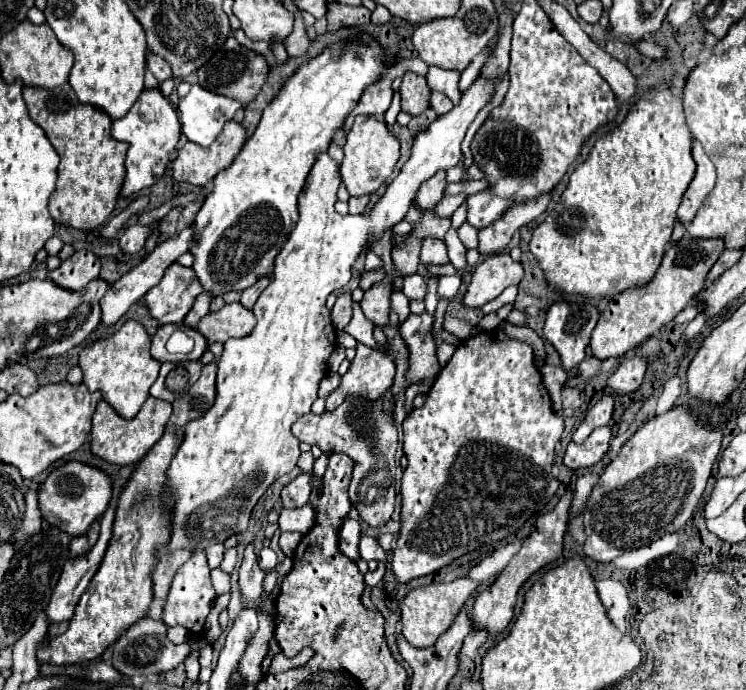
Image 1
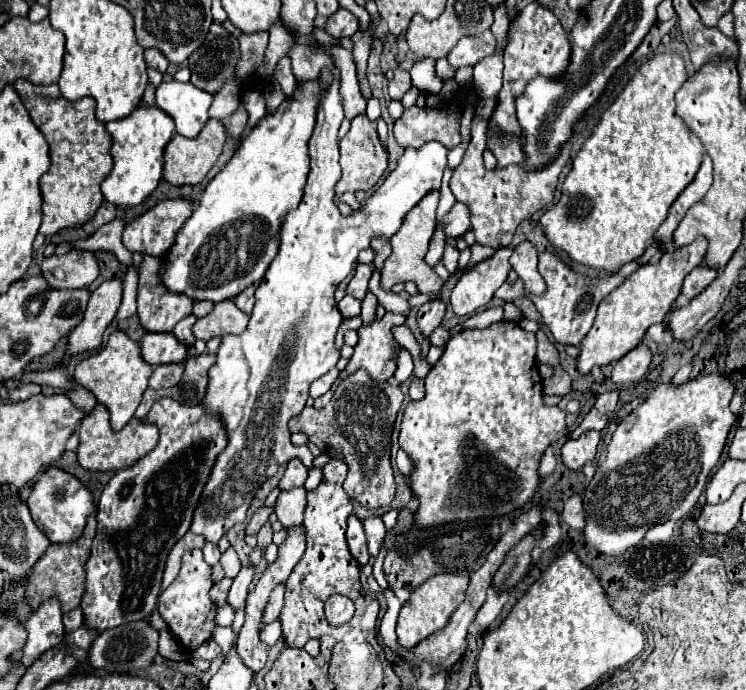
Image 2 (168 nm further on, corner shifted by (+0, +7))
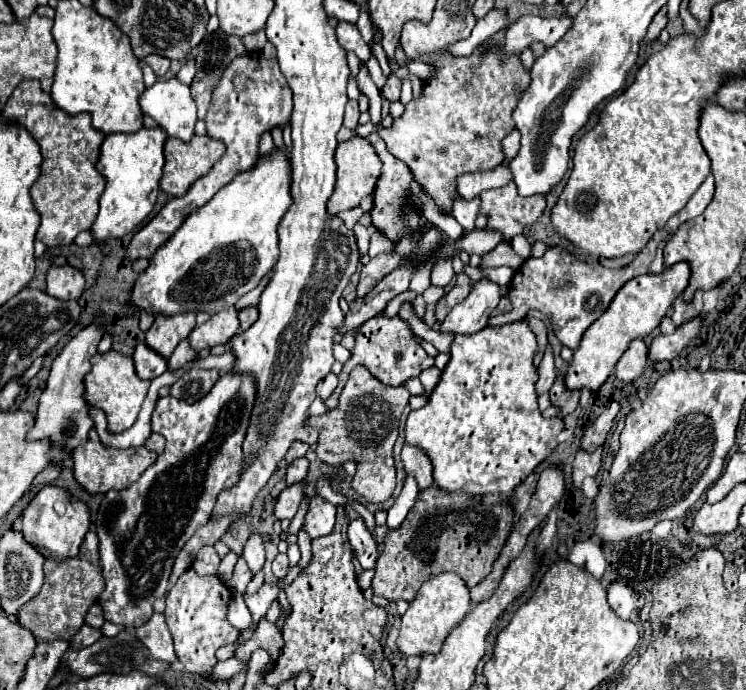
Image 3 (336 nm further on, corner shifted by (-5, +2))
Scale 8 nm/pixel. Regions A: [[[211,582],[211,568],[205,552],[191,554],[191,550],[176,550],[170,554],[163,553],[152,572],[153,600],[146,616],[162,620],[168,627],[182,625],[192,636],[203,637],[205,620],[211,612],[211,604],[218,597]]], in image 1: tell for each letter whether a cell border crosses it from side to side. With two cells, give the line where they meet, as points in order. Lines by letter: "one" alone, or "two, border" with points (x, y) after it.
A: two, border (192, 554), (177, 569), (170, 582), (170, 588), (159, 617), (160, 619)

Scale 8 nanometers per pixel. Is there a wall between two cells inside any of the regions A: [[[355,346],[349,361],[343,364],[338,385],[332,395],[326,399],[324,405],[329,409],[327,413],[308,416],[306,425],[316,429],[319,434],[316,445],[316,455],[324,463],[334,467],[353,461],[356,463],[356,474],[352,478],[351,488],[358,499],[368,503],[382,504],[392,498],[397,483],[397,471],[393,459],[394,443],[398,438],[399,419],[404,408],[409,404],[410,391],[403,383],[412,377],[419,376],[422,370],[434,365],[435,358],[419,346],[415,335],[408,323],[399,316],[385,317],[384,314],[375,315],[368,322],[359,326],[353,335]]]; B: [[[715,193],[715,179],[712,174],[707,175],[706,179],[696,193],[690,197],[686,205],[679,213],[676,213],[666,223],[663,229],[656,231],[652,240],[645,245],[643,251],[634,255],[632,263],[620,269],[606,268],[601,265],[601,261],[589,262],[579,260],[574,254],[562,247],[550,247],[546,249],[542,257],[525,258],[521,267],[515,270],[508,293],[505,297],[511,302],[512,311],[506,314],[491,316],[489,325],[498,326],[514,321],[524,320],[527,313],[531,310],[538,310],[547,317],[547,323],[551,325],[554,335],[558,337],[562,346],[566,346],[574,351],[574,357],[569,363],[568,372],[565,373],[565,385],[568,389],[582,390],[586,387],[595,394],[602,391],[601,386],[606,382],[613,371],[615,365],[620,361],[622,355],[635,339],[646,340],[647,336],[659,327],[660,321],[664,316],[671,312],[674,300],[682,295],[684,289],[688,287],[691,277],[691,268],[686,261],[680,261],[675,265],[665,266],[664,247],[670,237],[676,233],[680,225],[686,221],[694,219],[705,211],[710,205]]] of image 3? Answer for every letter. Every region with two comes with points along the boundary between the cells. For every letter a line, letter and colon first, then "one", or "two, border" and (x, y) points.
A: two, border (402, 384), (385, 384), (358, 364), (349, 373), (341, 388), (337, 404), (329, 410)
B: two, border (665, 266), (660, 272), (644, 273), (631, 278), (583, 333), (574, 351)

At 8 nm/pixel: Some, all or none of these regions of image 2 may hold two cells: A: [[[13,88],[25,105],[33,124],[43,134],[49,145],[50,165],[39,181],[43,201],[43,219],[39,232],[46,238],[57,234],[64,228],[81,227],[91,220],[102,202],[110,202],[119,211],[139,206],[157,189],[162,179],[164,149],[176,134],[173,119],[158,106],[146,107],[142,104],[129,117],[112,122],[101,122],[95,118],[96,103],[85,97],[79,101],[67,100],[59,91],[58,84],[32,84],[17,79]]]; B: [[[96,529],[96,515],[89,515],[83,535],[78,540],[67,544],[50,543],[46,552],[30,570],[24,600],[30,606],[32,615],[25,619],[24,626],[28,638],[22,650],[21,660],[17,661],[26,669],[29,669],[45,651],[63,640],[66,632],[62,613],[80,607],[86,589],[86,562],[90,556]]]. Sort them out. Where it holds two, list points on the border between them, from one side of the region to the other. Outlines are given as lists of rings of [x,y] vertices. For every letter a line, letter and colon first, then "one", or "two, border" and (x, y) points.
A: two, border (106, 123), (112, 165), (100, 182), (99, 191), (104, 200)
B: two, border (62, 612), (58, 602), (51, 598), (45, 600), (34, 613)

